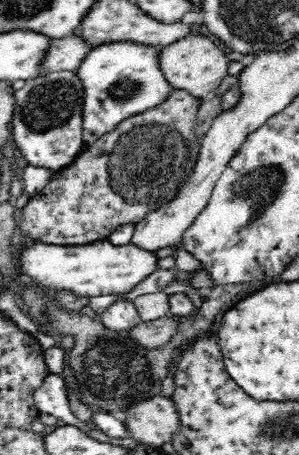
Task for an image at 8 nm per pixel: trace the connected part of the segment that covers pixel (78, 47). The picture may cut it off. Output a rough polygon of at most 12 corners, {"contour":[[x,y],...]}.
{"contour":[[78,36],[53,38],[40,73],[76,71],[91,48]]}

